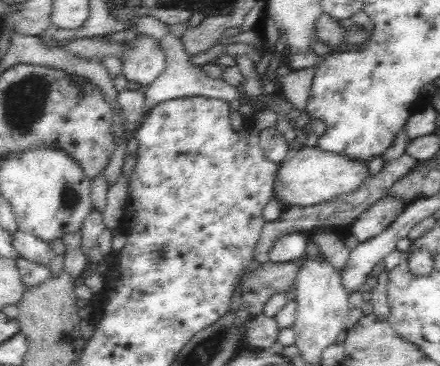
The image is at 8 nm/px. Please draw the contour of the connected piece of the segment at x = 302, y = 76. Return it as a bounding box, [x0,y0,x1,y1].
[278,67,316,117]

